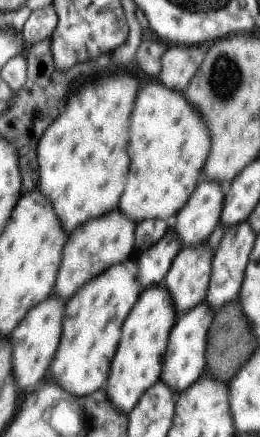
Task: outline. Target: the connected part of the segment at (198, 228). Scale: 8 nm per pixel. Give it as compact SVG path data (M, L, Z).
M201 177L193 196L171 222L185 248L206 242L221 224L226 191L220 182Z

